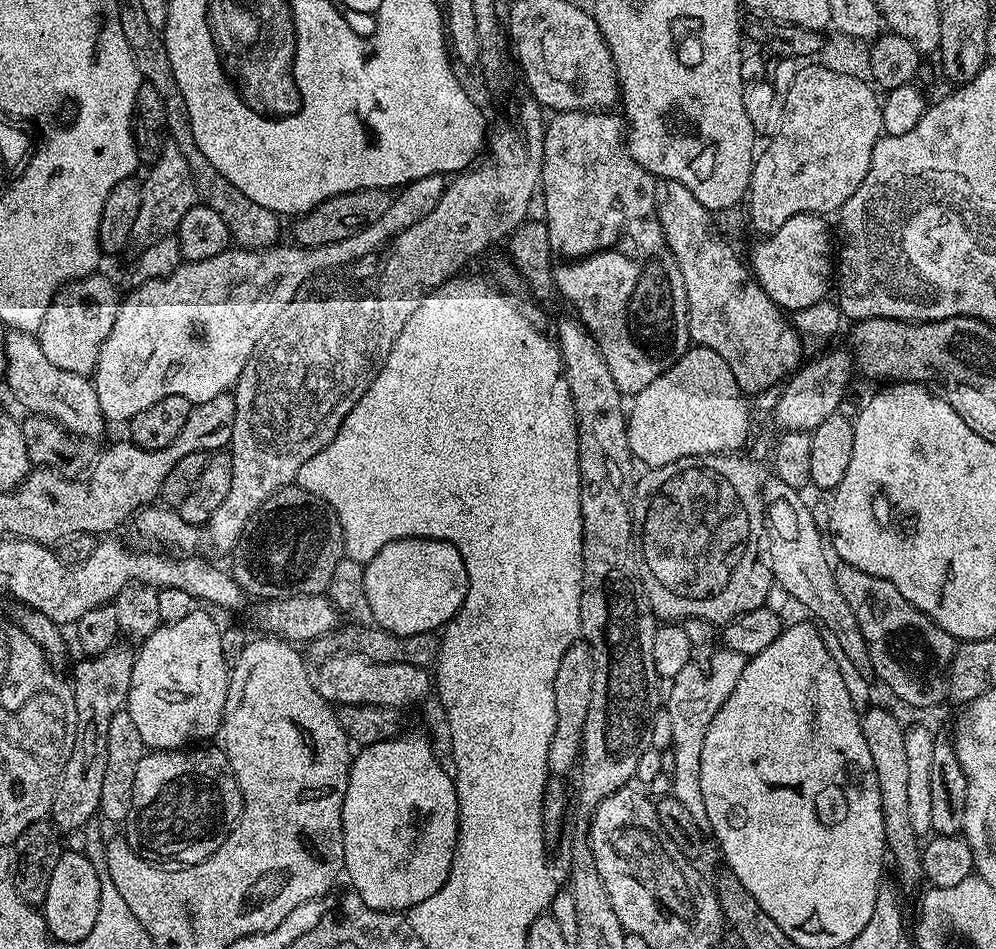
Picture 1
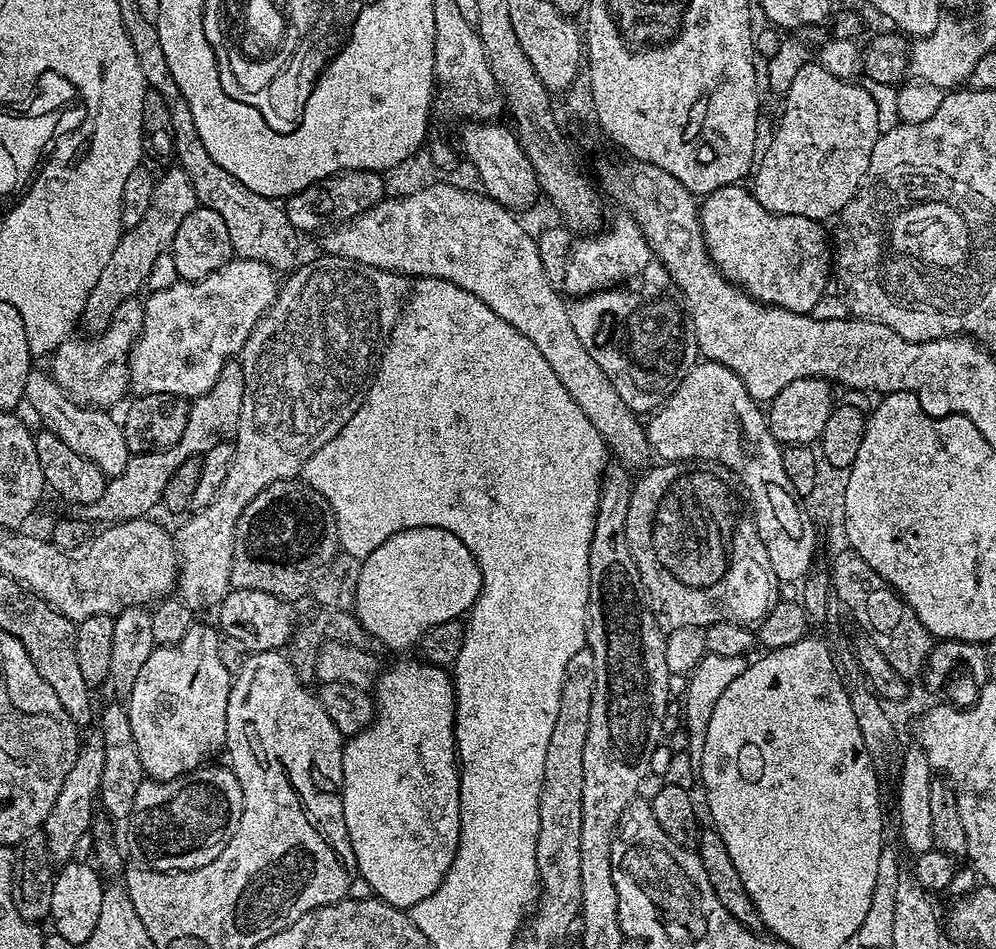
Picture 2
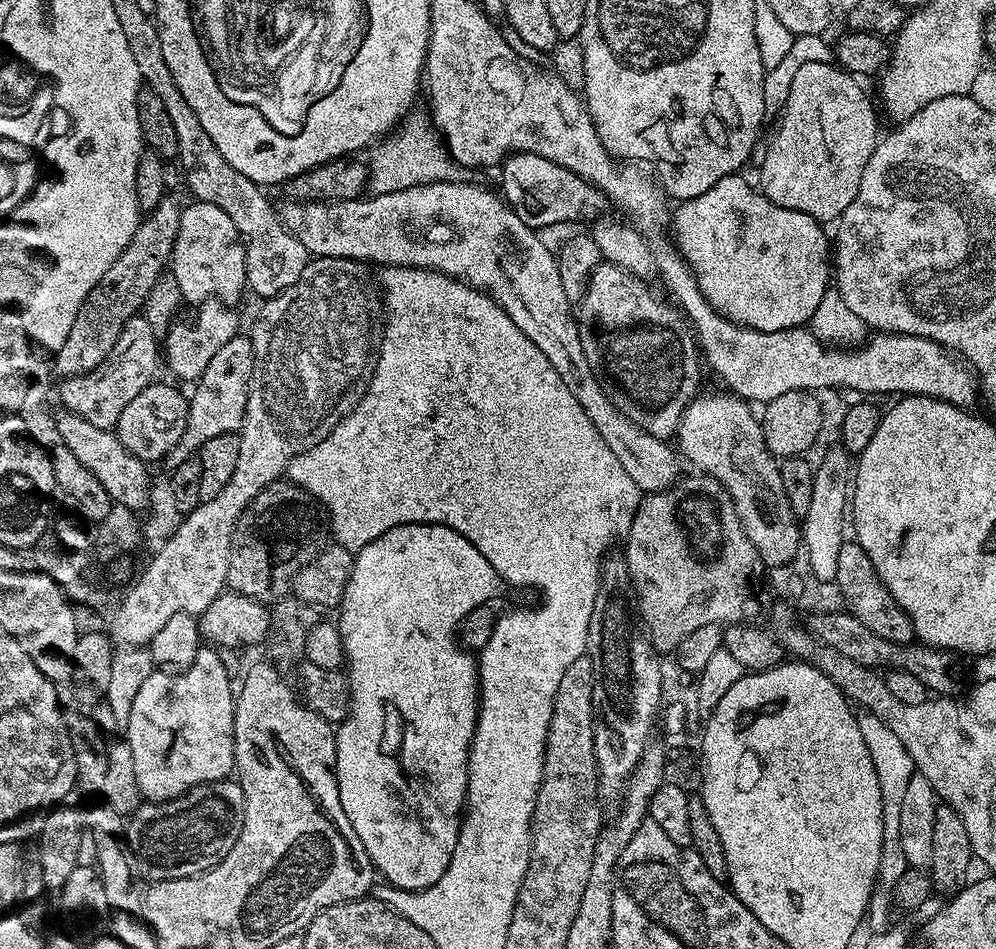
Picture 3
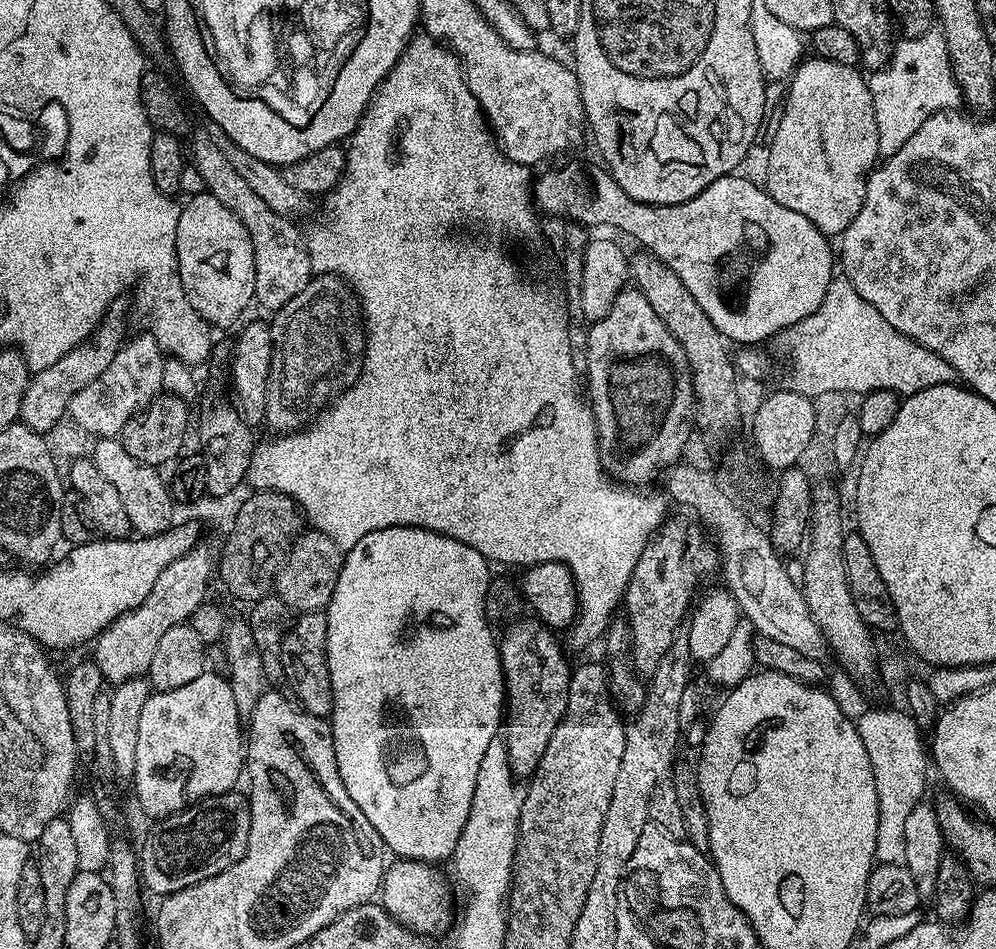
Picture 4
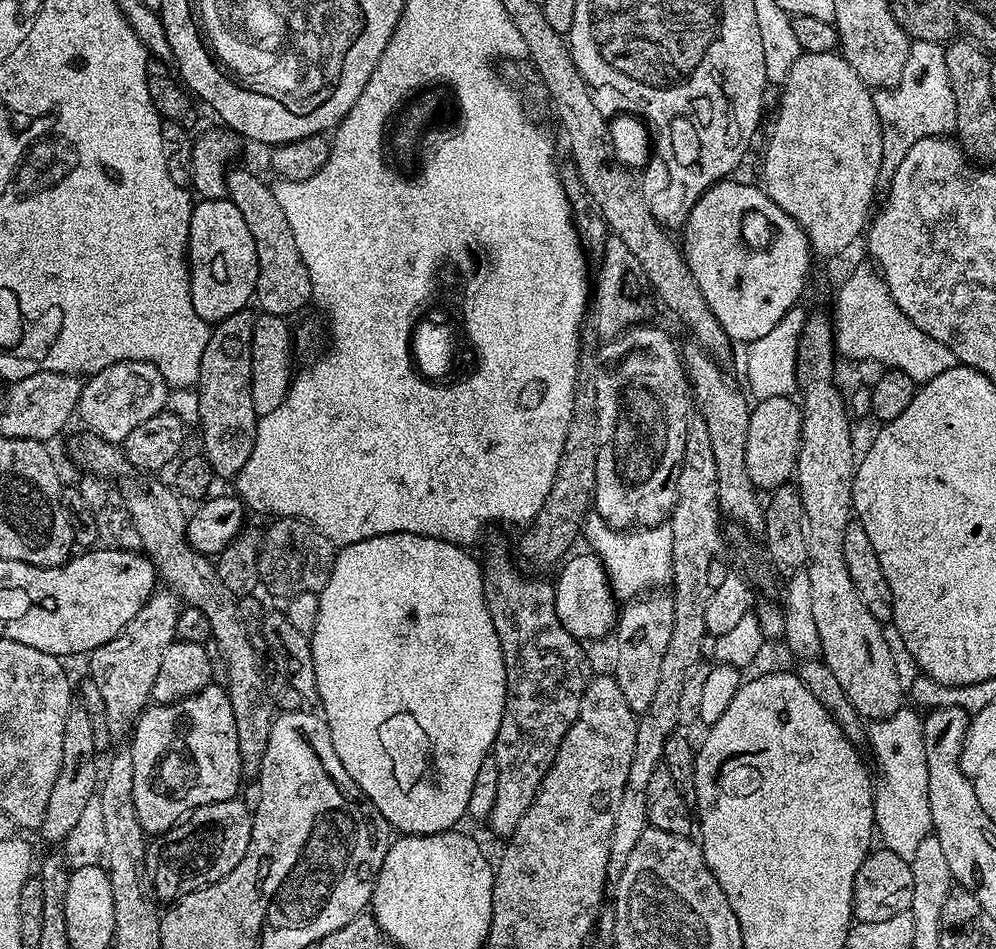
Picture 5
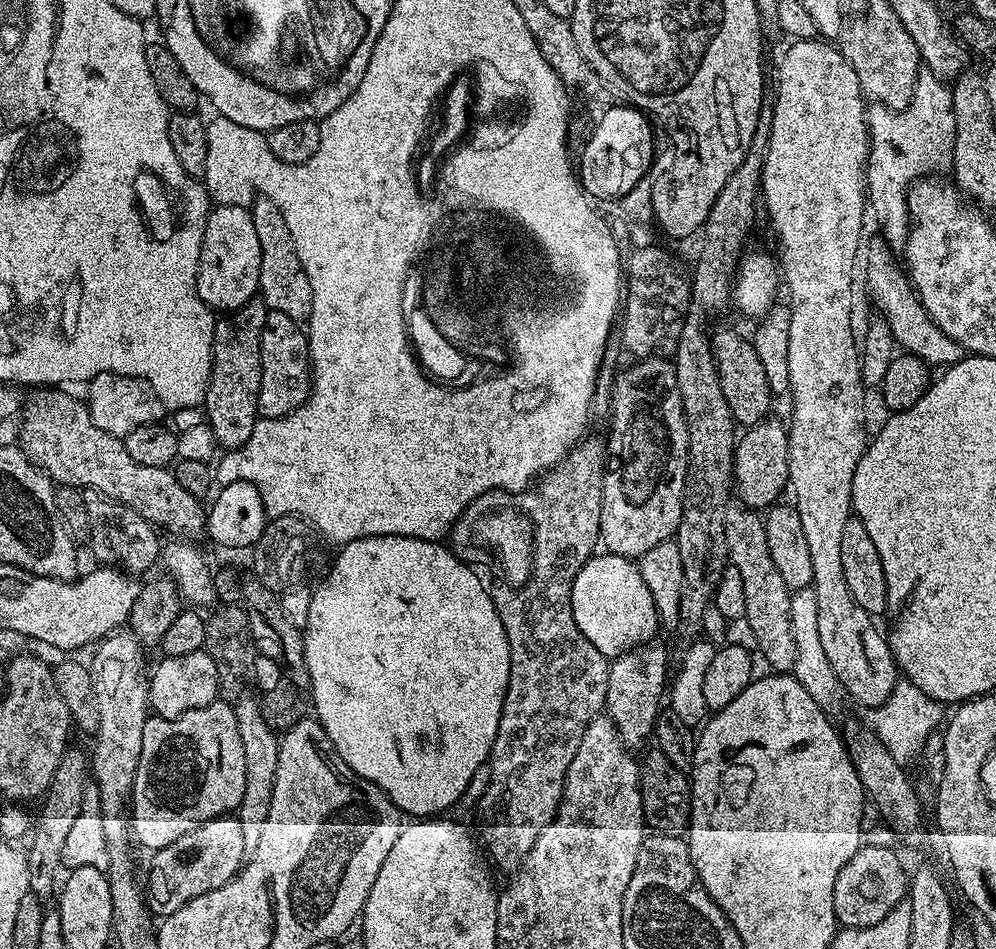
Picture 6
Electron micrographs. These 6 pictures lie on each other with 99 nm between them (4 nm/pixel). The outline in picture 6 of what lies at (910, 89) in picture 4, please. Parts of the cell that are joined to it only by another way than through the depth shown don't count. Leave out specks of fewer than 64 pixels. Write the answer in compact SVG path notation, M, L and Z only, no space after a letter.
M922 70L914 82L914 94L910 102L899 110L893 110L875 102L866 108L868 114L868 140L872 145L868 151L868 168L864 171L866 185L866 204L876 215L876 224L884 235L883 243L889 249L900 250L908 243L910 213L908 211L908 191L921 178L931 177L949 167L954 150L954 110L952 109L952 90L945 81L938 79L933 72Z

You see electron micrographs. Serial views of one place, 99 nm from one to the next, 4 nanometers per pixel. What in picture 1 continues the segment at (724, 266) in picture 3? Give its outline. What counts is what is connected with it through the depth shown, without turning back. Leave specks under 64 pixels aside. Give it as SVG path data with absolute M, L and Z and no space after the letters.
M803 212L790 218L778 231L765 235L764 240L752 252L750 268L756 283L761 284L764 293L781 310L795 310L814 306L814 302L829 295L828 283L834 280L834 236L828 233L828 224L823 215L815 212Z

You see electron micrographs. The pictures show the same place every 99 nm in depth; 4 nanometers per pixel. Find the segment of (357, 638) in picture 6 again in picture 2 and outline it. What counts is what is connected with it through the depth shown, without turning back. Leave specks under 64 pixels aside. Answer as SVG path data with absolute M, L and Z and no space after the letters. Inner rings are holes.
M434 526L407 528L386 538L386 542L382 542L382 546L361 563L354 613L373 641L381 640L388 648L408 648L411 644L413 647L419 645L432 627L463 617L483 586L482 570L474 554L466 550L466 542L462 542L462 538L450 530ZM419 659L408 660L397 668L381 671L374 685L374 703L376 717L369 728L363 728L356 736L351 737L344 745L342 758L342 799L344 802L344 821L350 838L350 846L354 850L356 871L368 884L368 891L377 900L384 900L390 906L401 910L410 910L422 898L430 898L438 886L442 886L442 878L446 878L446 870L454 862L454 854L460 841L460 769L456 754L456 692L452 688L451 675L443 667L421 662Z

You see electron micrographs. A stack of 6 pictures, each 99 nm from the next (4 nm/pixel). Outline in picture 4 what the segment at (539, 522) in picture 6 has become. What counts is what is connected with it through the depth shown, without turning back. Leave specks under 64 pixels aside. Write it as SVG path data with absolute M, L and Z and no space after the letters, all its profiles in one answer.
M537 618L524 619L511 621L503 629L505 632L498 636L506 691L506 723L502 728L502 743L510 770L516 778L532 777L538 762L542 762L550 734L554 734L564 718L573 669L573 665L568 664L563 646L556 641L557 633Z

